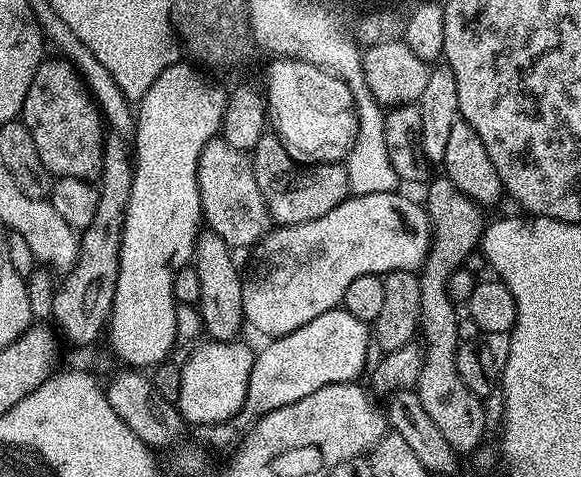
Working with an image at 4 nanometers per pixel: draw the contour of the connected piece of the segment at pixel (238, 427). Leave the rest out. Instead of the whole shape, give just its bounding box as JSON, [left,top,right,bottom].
[195,308,371,451]

